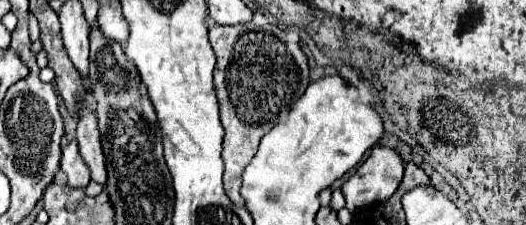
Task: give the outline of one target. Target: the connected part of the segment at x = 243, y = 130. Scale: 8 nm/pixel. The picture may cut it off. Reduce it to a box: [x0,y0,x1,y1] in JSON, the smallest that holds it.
[209,22,309,206]

